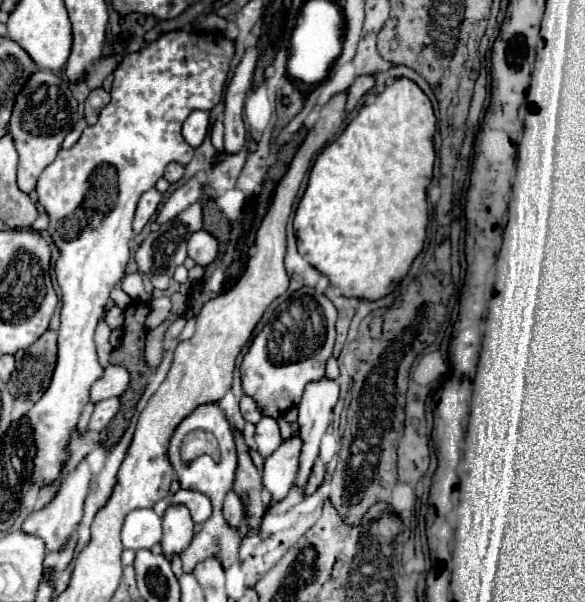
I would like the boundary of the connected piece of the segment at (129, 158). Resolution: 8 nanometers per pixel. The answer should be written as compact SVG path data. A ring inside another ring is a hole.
M172 31L172 33L166 33L166 35L162 35L162 37L160 37L160 39L156 39L156 41L154 41L154 43L150 43L150 45L146 45L146 47L144 47L144 49L140 49L140 51L136 51L136 53L130 53L130 55L126 55L126 57L124 57L124 59L122 59L122 63L120 63L120 65L118 65L118 67L116 67L116 71L114 71L114 83L112 83L112 93L110 93L110 95L112 95L112 101L110 101L110 103L108 103L108 105L106 105L106 107L104 107L104 109L102 109L102 113L100 113L100 117L98 117L98 123L96 123L96 125L90 125L90 127L86 127L86 129L84 129L84 131L82 131L82 135L80 135L80 139L78 139L78 143L76 143L76 145L74 145L74 147L70 147L70 149L62 149L62 151L60 151L60 153L58 153L58 157L56 157L56 159L54 159L54 163L50 163L50 165L48 165L48 167L46 167L46 169L44 169L44 171L42 171L42 175L40 175L40 179L38 179L38 185L36 185L36 193L38 193L38 201L40 201L40 205L42 205L42 207L44 207L44 209L46 209L46 211L48 211L48 215L50 215L50 225L48 225L48 233L50 233L50 237L52 237L52 241L54 241L54 243L56 243L56 247L58 247L58 249L60 249L60 259L58 259L58 261L56 261L56 281L58 281L58 285L60 285L60 291L62 291L62 313L60 313L60 329L58 329L58 359L56 359L56 367L54 367L54 375L52 375L52 381L50 381L50 385L48 385L48 389L46 389L46 391L44 391L44 395L42 395L42 397L40 397L40 401L36 401L36 403L34 403L34 405L32 405L32 409L30 409L30 411L28 411L28 413L26 413L26 415L24 415L24 417L26 417L26 419L28 419L28 423L30 423L30 429L32 429L32 439L34 439L34 445L36 445L36 457L34 457L34 469L32 469L32 477L30 477L30 483L32 483L32 485L36 485L36 487L46 487L46 485L52 485L52 483L54 483L54 481L56 481L56 479L58 479L58 477L60 477L60 473L62 473L62 469L64 469L64 465L66 465L66 463L68 463L68 459L70 459L70 449L68 449L68 447L70 447L70 437L72 437L72 433L76 433L76 427L78 427L78 421L80 421L80 415L82 415L82 409L84 409L84 405L86 405L86 403L88 403L88 401L90 401L90 387L92 387L92 385L94 385L94 381L98 381L98 379L100 379L100 377L102 377L102 375L104 375L104 367L102 367L102 365L100 365L100 363L98 363L98 353L96 353L96 345L94 345L94 329L96 329L96 325L98 325L98 321L100 321L100 319L102 319L102 315L104 315L104 313L106 313L106 303L108 303L108 299L110 299L110 291L112 291L112 289L114 289L114 287L116 287L116 285L118 285L118 283L120 283L120 281L122 281L122 279L124 279L124 271L126 271L126 265L128 265L128 255L130 255L130 251L128 251L128 241L130 241L130 239L132 239L132 221L134 221L134 213L136 213L136 205L138 205L138 199L140 199L140 197L142 197L142 193L144 193L144 191L148 191L148 189L152 189L152 187L154 187L154 185L156 185L156 181L158 181L158 179L160 179L160 177L162 177L162 175L164 175L164 169L166 169L166 165L168 165L168 163L172 163L172 161L176 161L176 163L180 163L180 165L188 165L188 163L190 163L190 159L192 159L192 157L194 157L194 147L190 147L190 145L188 145L188 143L186 143L186 141L184 141L184 137L182 137L182 123L184 123L184 119L186 119L186 117L188 117L188 115L190 115L190 113L192 113L192 111L196 111L196 109L204 109L204 111L210 111L210 109L212 109L212 107L214 107L214 105L216 105L216 103L220 103L220 101L222 101L222 93L224 93L224 85L226 85L226 79L228 79L228 71L230 71L230 61L232 61L232 57L234 57L234 41L232 41L232 39L228 39L228 37L224 37L224 35L222 35L222 33L196 33L196 31ZM98 181L100 181L100 183L108 183L108 181L110 181L110 185L114 185L114 187L116 187L116 199L114 199L114 211L98 211L98 209L92 209L92 207L86 207L86 191L92 191L92 189L94 189L94 183L98 183Z

